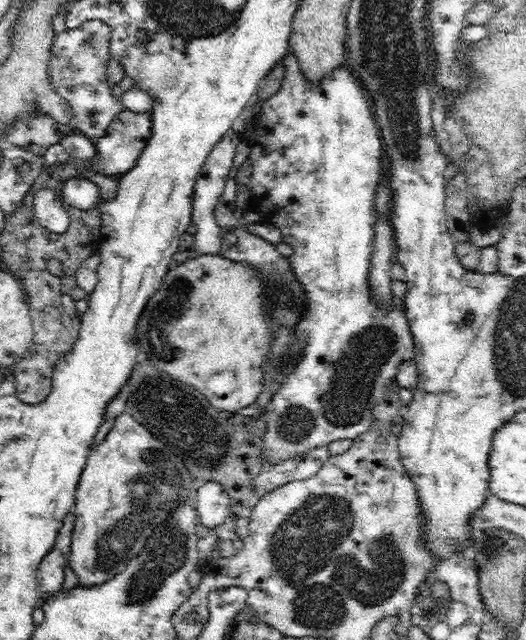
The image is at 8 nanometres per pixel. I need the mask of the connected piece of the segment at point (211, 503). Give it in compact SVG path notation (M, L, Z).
M215 481L198 484L197 501L194 505L199 522L209 529L219 526L230 513L229 495L223 485Z

